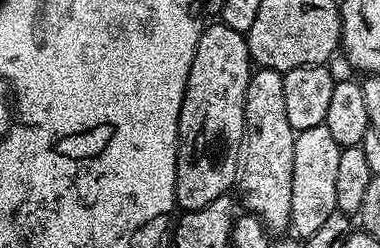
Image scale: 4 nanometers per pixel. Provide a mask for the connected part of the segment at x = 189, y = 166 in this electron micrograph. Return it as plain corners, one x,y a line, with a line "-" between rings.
220,20
212,24
214,26
206,25
199,36
179,112
176,205
182,211
203,208
203,204
211,204
211,200
229,194
239,178
239,163
245,140
245,97
251,73
249,46
245,43
245,35
235,32
235,28
227,28

